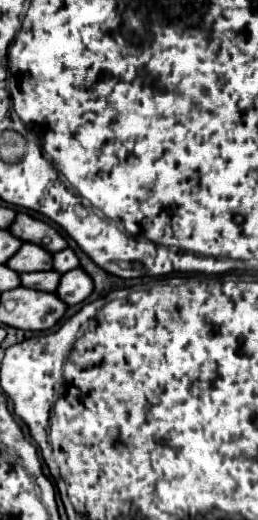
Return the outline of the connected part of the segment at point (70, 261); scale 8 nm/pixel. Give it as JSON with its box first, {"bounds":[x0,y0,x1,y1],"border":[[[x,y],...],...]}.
{"bounds":[53,248,79,274],"border":[[[65,248],[57,254],[53,254],[53,270],[59,272],[59,274],[65,274],[65,272],[77,268],[77,266],[79,266],[79,262],[77,262],[77,256],[71,248]]]}

